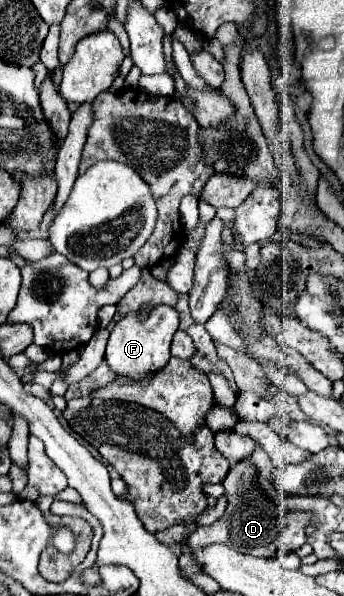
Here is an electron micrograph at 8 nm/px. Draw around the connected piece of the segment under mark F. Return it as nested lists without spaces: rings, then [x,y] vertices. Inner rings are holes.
[[[166,304],[128,312],[122,320],[116,322],[114,330],[110,332],[104,360],[118,376],[140,380],[146,374],[152,374],[154,370],[162,368],[170,360],[170,344],[174,332],[178,330],[178,324],[180,324],[180,314],[176,312],[174,306]],[[142,316],[146,316],[146,320],[142,320]]]

